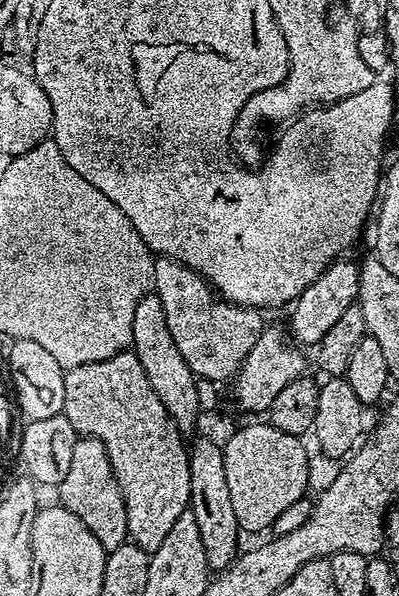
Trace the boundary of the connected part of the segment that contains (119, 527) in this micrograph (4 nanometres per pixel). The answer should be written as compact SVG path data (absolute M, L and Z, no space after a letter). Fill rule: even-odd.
M79 436L76 447L72 447L72 464L68 467L68 475L64 475L62 482L56 486L56 493L60 504L72 511L72 515L76 515L76 519L80 519L88 531L92 531L92 535L100 541L100 547L109 551L127 544L124 499L120 495L108 453L104 451L100 439Z

